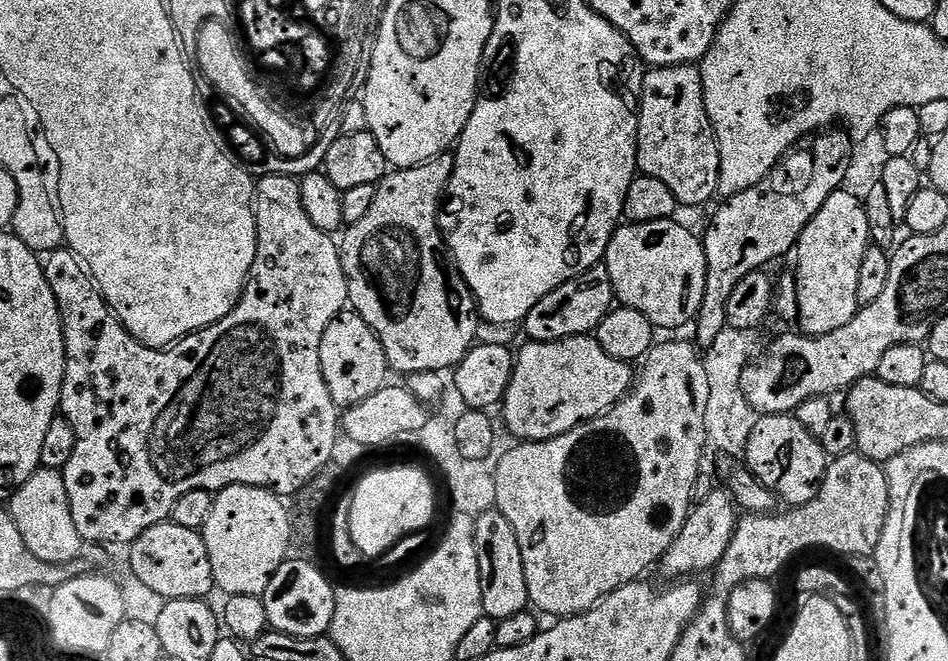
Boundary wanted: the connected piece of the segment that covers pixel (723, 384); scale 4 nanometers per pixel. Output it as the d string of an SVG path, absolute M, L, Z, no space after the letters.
M726 326L705 355L708 394L703 403L703 424L706 426L709 445L718 454L741 455L760 417L741 392L742 370L752 354L752 338L747 332Z

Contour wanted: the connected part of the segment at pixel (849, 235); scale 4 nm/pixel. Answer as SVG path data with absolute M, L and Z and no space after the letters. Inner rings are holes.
M845 190L830 194L826 198L826 206L810 218L806 230L802 230L800 241L796 243L796 288L800 292L800 309L796 315L799 331L806 336L834 334L834 330L842 330L846 322L850 322L860 311L858 302L858 277L862 271L862 258L866 258L866 250L870 246L870 225L866 222L863 199Z

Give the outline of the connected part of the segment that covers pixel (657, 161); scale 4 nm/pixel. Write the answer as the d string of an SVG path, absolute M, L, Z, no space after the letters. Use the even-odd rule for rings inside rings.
M679 64L673 68L652 68L645 71L640 91L636 167L639 175L658 178L674 194L677 205L708 206L720 190L720 156L716 152L716 135L704 105L704 87L699 67Z

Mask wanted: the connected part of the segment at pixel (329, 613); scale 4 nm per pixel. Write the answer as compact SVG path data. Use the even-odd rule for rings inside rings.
M295 558L285 560L282 566L278 566L274 578L270 578L270 586L266 586L262 597L266 606L269 629L273 632L290 634L294 638L318 638L325 635L332 626L336 594L337 589L332 588L331 582L310 561L295 560Z

